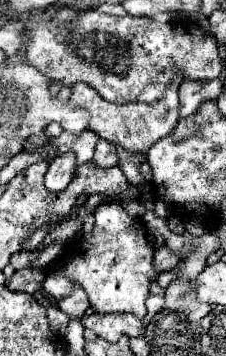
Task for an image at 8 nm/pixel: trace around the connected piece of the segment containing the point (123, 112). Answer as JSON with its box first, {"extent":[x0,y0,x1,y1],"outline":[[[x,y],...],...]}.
{"extent":[69,83,179,153],"outline":[[[75,83],[73,85],[73,93],[69,97],[75,105],[87,107],[91,111],[91,119],[89,119],[89,129],[93,133],[97,133],[101,139],[107,141],[117,141],[119,145],[125,145],[125,149],[129,149],[131,153],[147,153],[149,147],[153,143],[157,143],[159,139],[167,137],[177,121],[179,121],[179,99],[177,99],[177,91],[167,91],[163,99],[159,99],[157,103],[129,103],[129,105],[117,105],[117,103],[109,103],[105,101],[93,87],[85,85],[85,83]]]}

